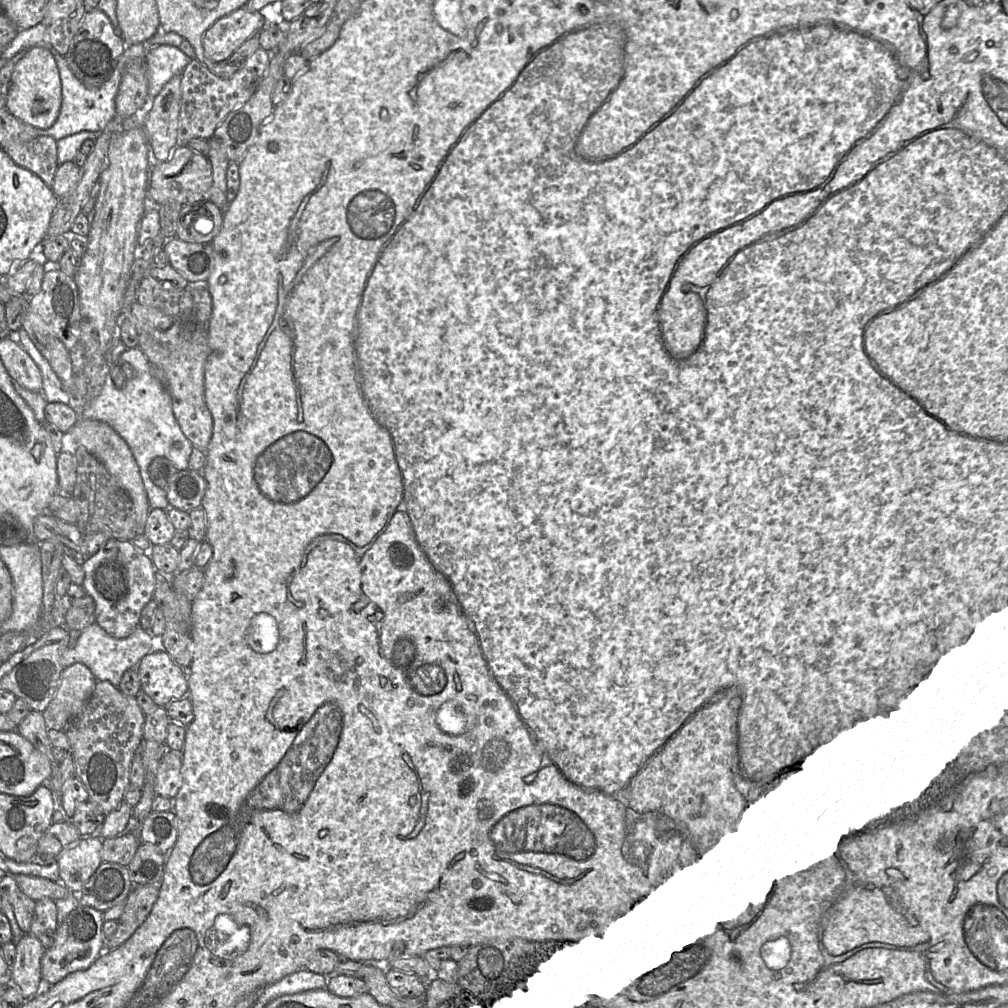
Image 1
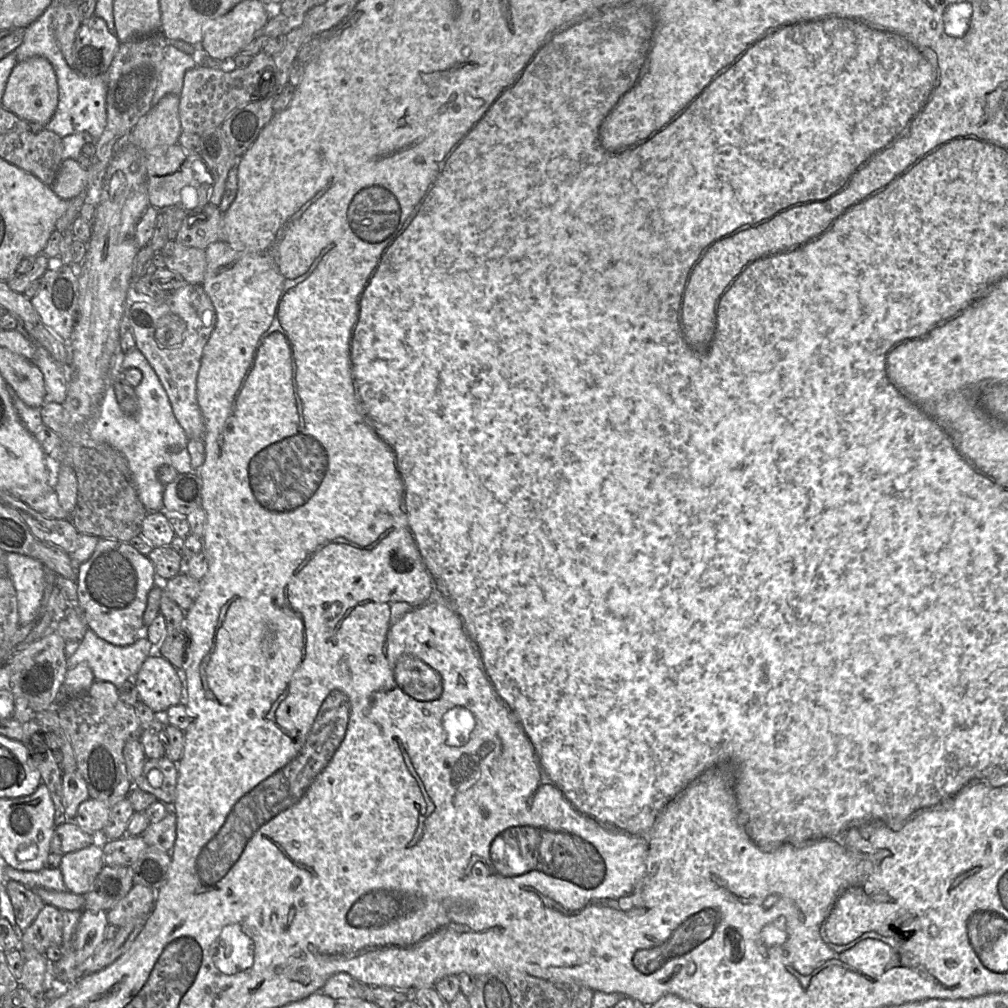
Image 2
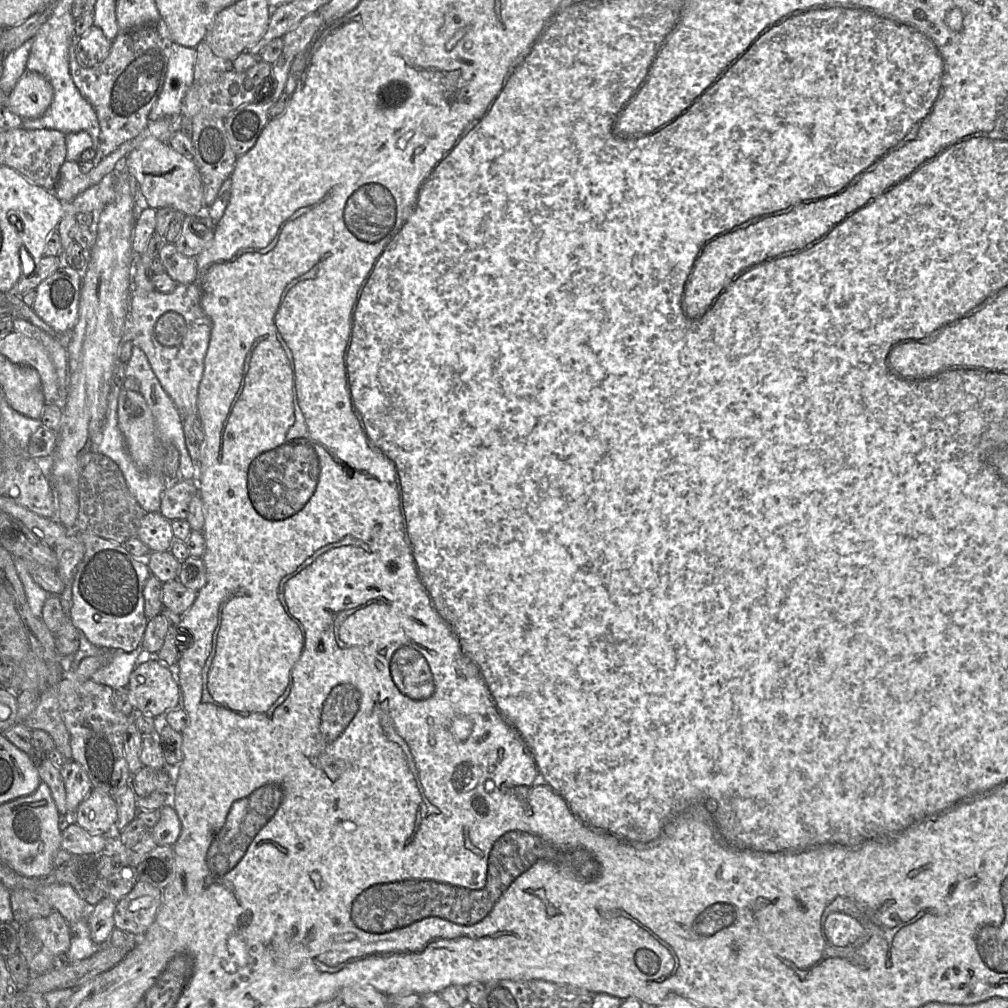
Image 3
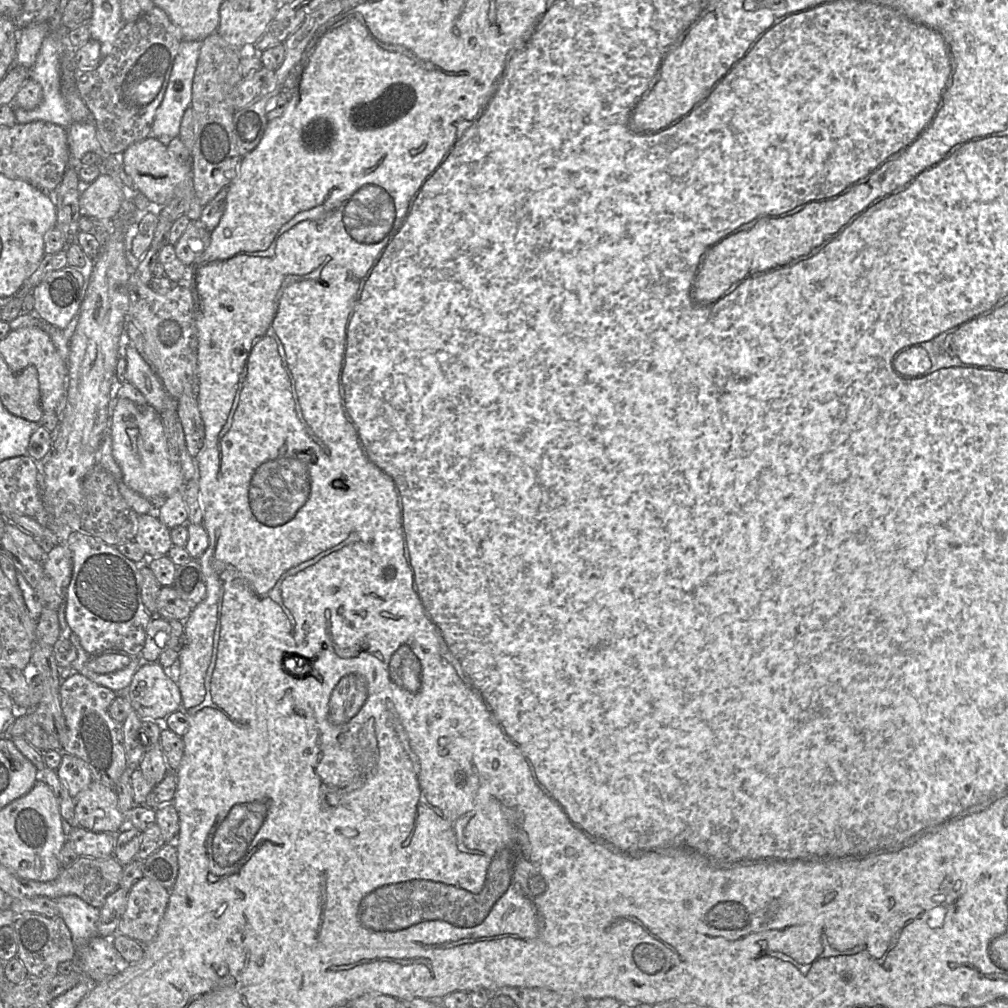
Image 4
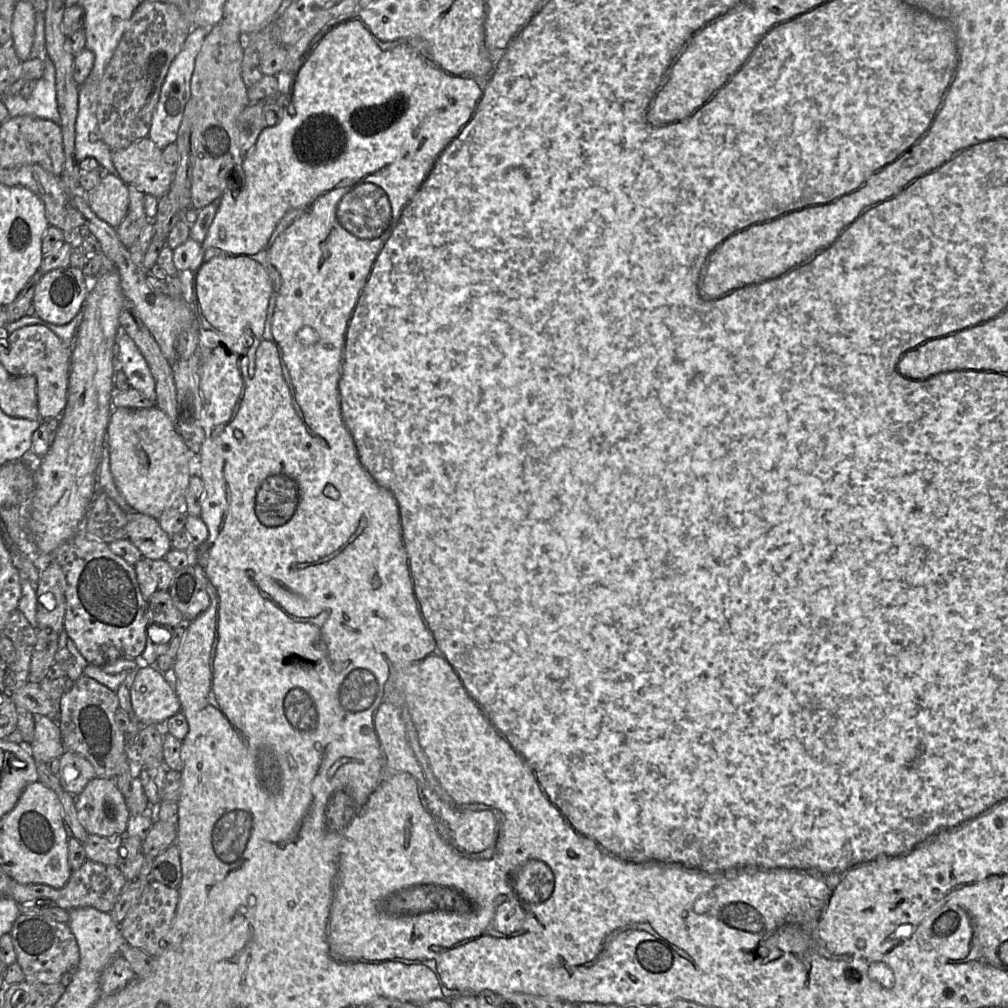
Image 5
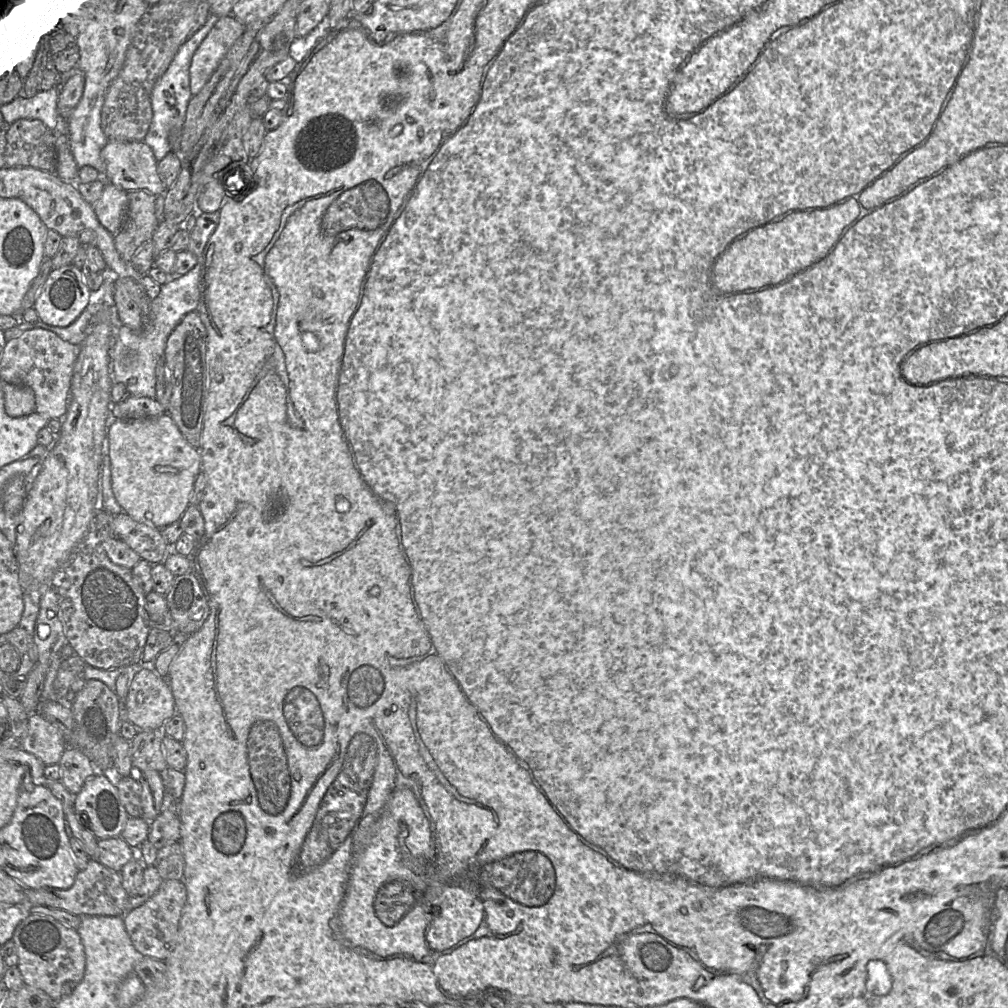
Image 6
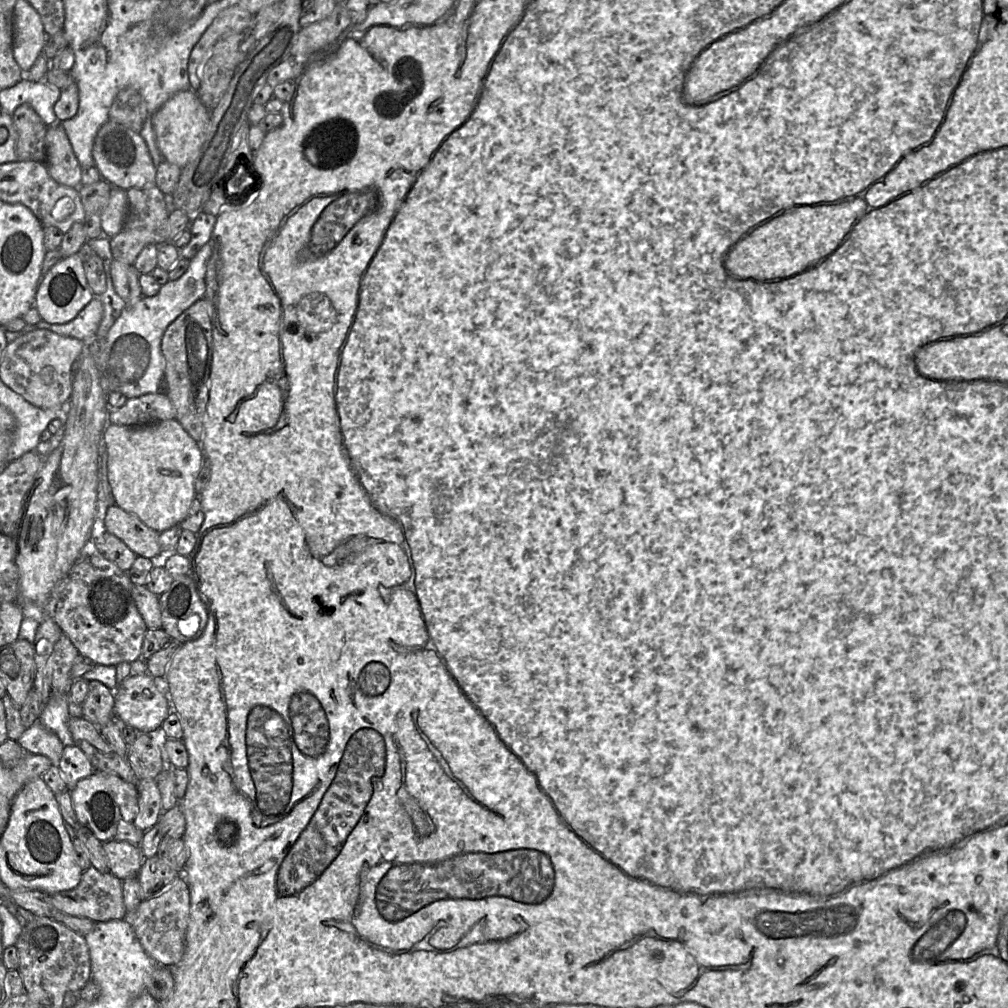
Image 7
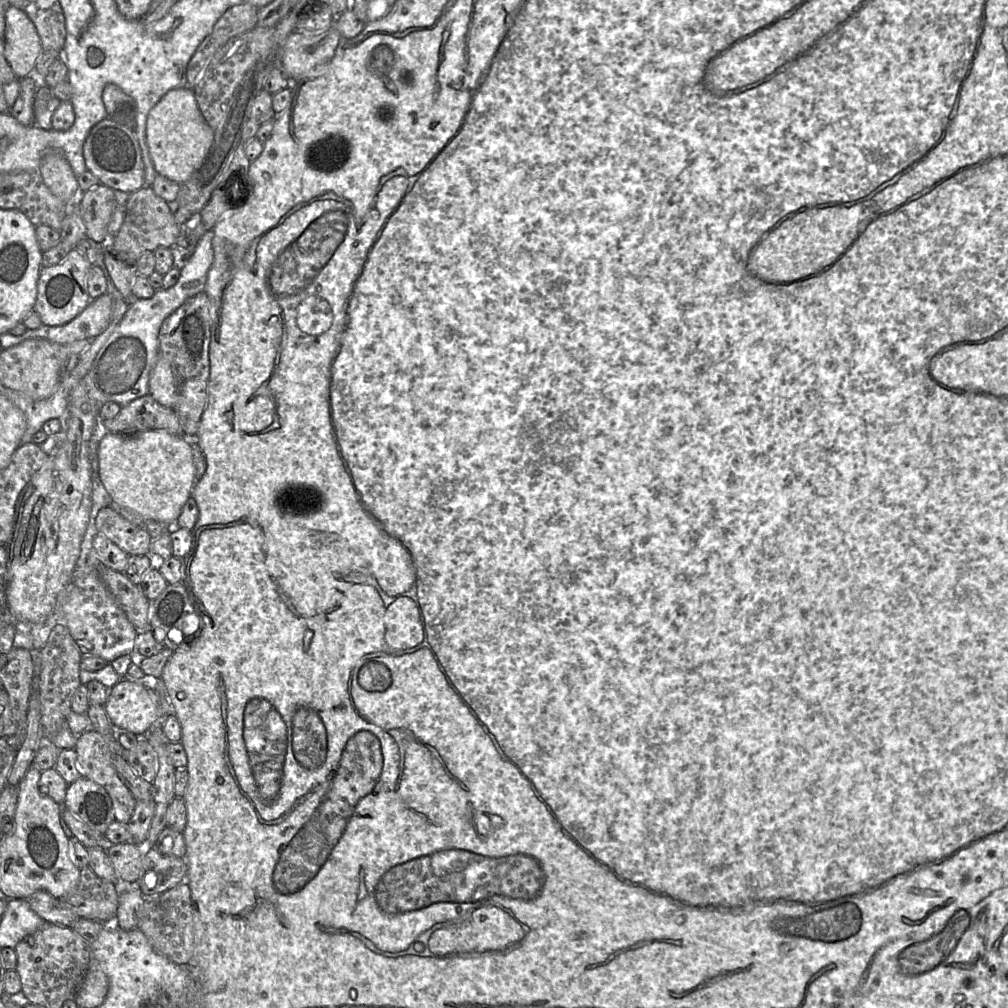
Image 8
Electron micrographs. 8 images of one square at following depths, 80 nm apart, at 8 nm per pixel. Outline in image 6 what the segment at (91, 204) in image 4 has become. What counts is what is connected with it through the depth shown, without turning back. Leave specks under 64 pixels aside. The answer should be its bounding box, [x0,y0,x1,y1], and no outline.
[93,182,128,234]

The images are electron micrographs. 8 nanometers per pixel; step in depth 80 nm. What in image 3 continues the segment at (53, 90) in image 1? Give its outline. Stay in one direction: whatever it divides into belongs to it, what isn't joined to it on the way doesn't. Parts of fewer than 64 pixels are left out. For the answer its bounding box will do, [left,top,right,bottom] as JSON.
[5,72,53,119]

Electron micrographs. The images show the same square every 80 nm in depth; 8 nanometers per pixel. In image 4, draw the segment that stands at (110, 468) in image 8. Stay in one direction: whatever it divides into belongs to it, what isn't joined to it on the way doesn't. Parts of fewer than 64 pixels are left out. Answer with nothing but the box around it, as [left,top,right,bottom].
[110,398,185,502]

